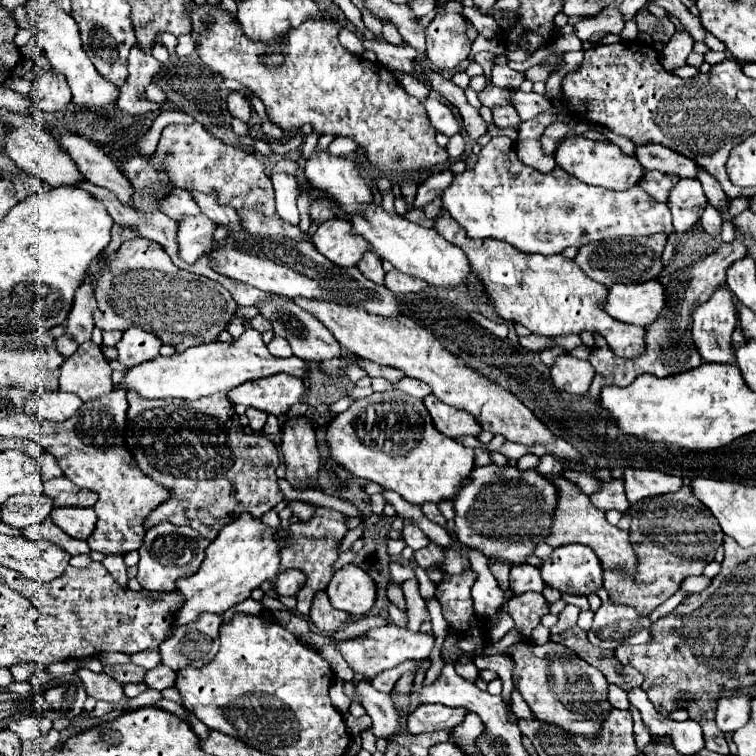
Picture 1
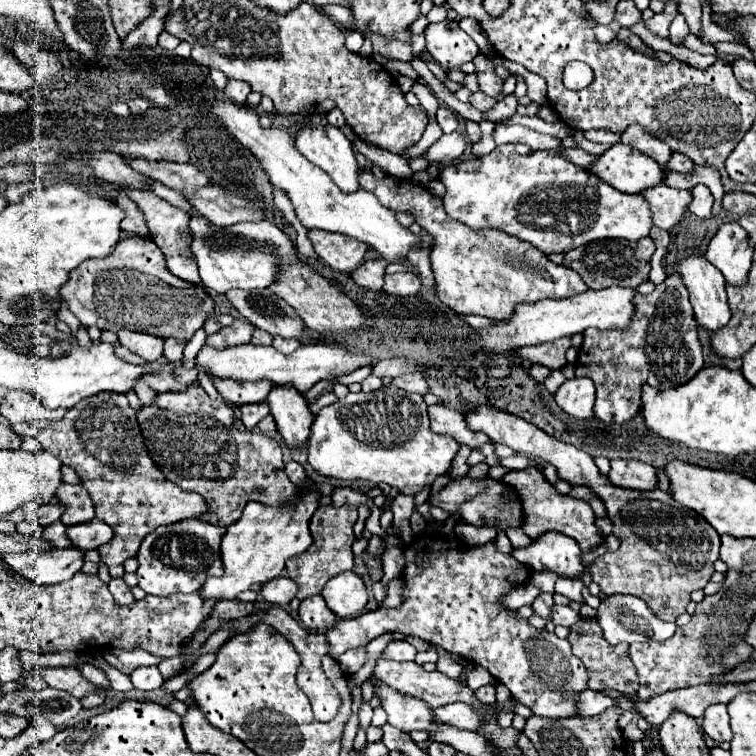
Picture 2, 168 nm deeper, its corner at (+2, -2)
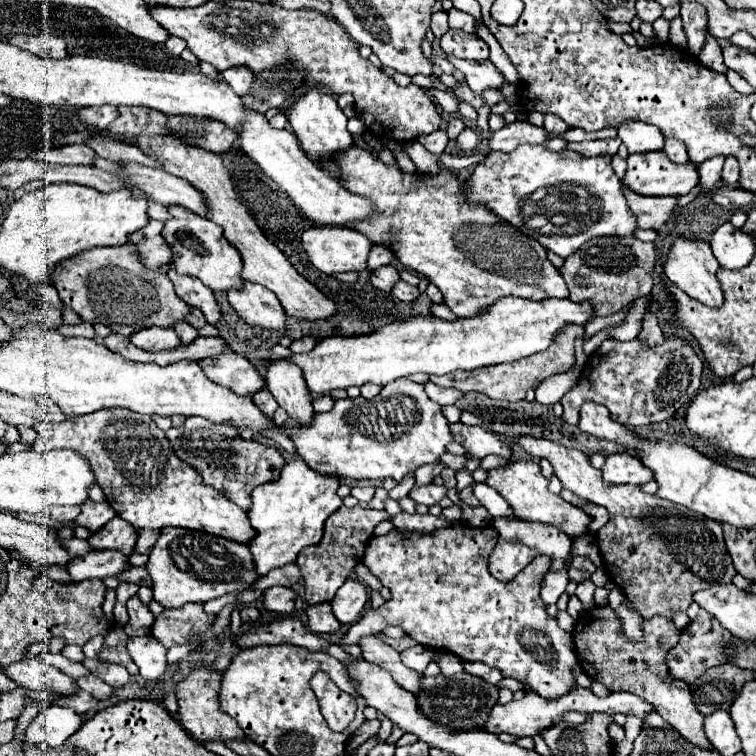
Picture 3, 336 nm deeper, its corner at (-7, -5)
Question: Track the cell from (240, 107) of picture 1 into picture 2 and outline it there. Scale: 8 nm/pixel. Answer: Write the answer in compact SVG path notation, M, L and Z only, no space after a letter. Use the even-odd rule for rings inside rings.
M227 80L225 96L227 96L229 100L233 100L235 104L245 104L249 92L251 92L249 84L245 84L245 82L241 82L241 80Z

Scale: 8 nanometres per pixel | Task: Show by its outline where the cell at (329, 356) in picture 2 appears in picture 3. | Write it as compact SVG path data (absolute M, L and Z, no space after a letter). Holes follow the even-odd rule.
M504 297L478 317L458 319L454 323L438 317L412 317L402 323L384 325L370 335L358 337L326 337L316 343L310 353L292 355L290 361L304 373L308 389L316 395L328 395L332 389L348 389L364 383L386 385L412 373L446 375L458 369L478 369L548 349L566 325L586 325L596 315L592 301L572 303L570 299L530 301L520 297Z

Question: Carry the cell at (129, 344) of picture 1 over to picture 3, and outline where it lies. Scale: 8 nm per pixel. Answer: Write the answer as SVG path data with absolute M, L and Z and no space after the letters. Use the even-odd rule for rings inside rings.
M150 327L146 331L138 331L130 337L130 343L134 343L136 347L150 351L150 353L158 353L158 351L172 351L180 345L178 335L174 333L174 329L170 331L162 331L160 327Z

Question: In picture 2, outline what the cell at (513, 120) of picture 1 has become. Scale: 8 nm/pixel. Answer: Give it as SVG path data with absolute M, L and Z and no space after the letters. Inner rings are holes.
M473 92L471 98L469 98L469 104L475 106L479 112L487 112L489 108L495 106L495 100L489 98L489 96L485 96L483 92Z

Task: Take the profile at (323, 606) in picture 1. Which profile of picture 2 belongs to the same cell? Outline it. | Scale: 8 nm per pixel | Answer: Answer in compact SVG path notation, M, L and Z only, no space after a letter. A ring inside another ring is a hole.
M309 596L301 602L299 606L299 618L301 624L309 630L317 630L323 632L327 628L331 628L337 622L337 616L327 608L323 596Z

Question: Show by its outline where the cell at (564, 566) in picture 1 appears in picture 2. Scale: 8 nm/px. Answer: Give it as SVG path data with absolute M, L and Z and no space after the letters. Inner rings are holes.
M545 532L541 540L533 540L523 550L513 548L511 556L531 572L553 570L565 578L581 578L585 570L581 564L581 548L569 536L561 536L561 532Z

